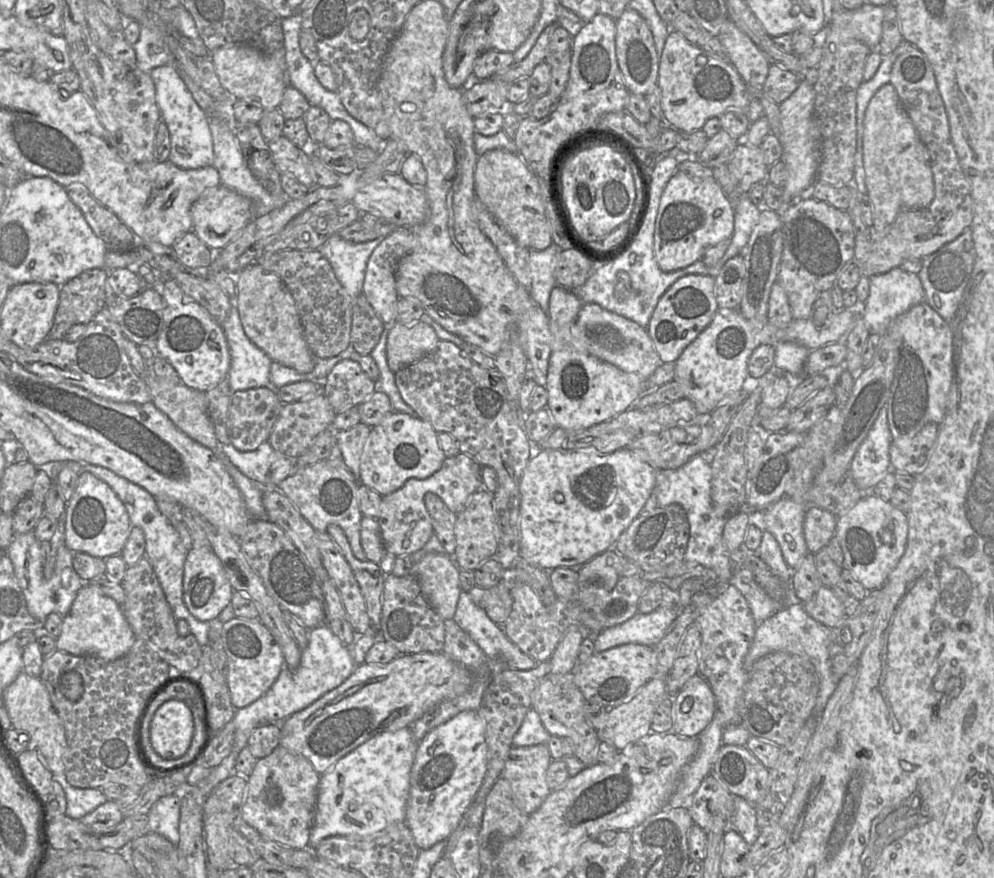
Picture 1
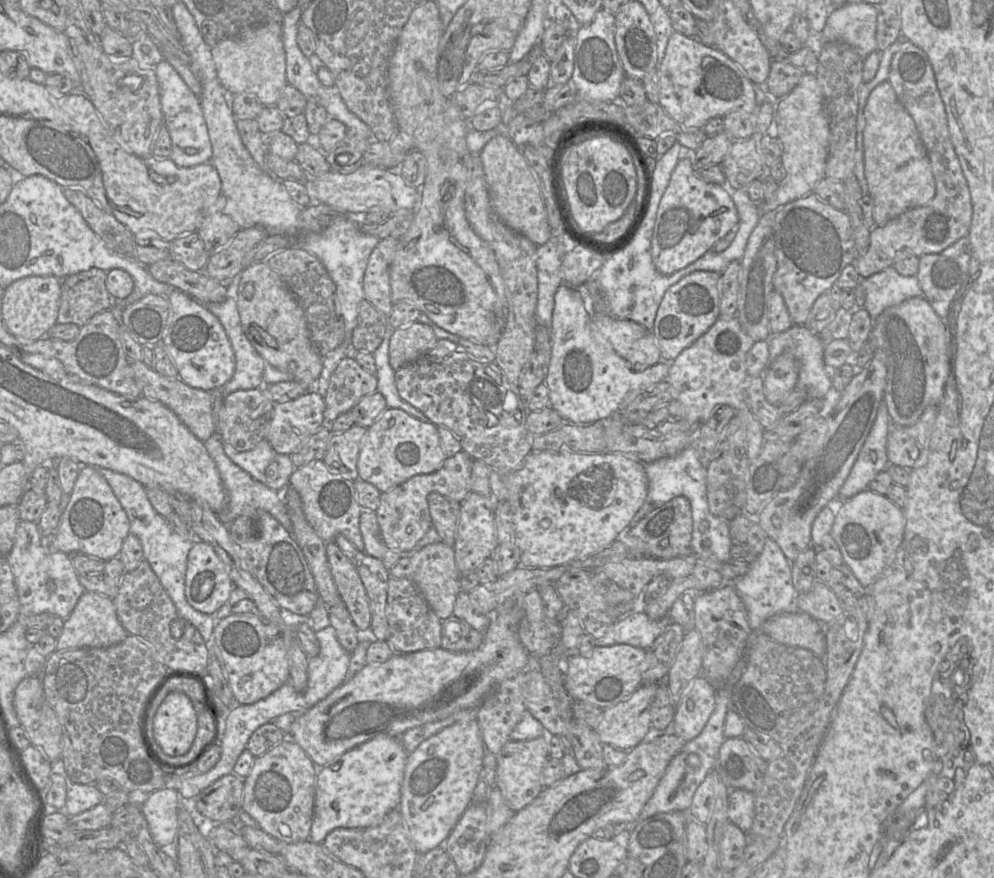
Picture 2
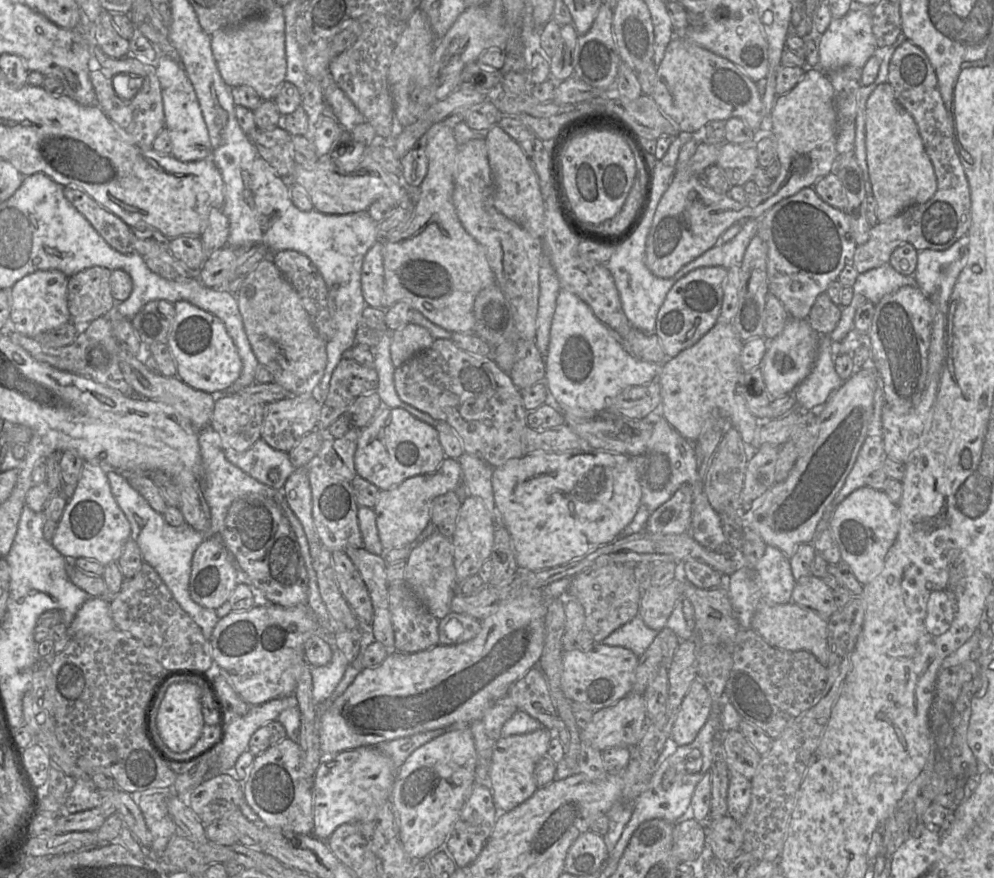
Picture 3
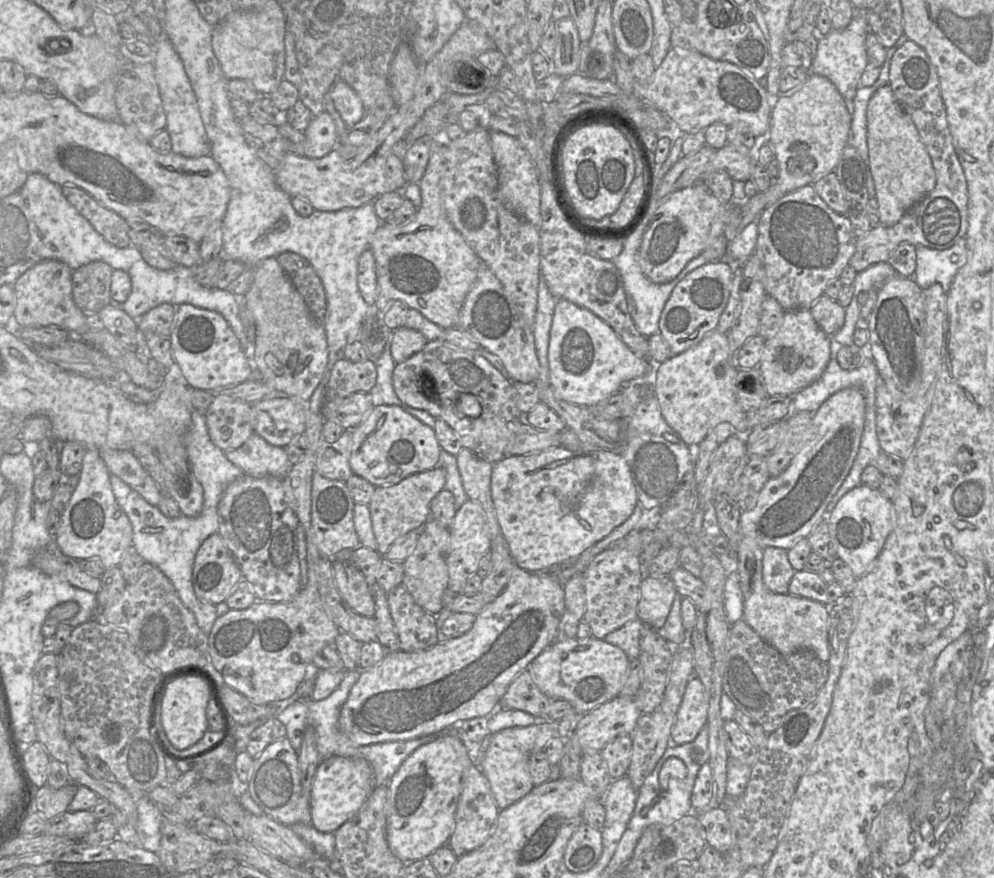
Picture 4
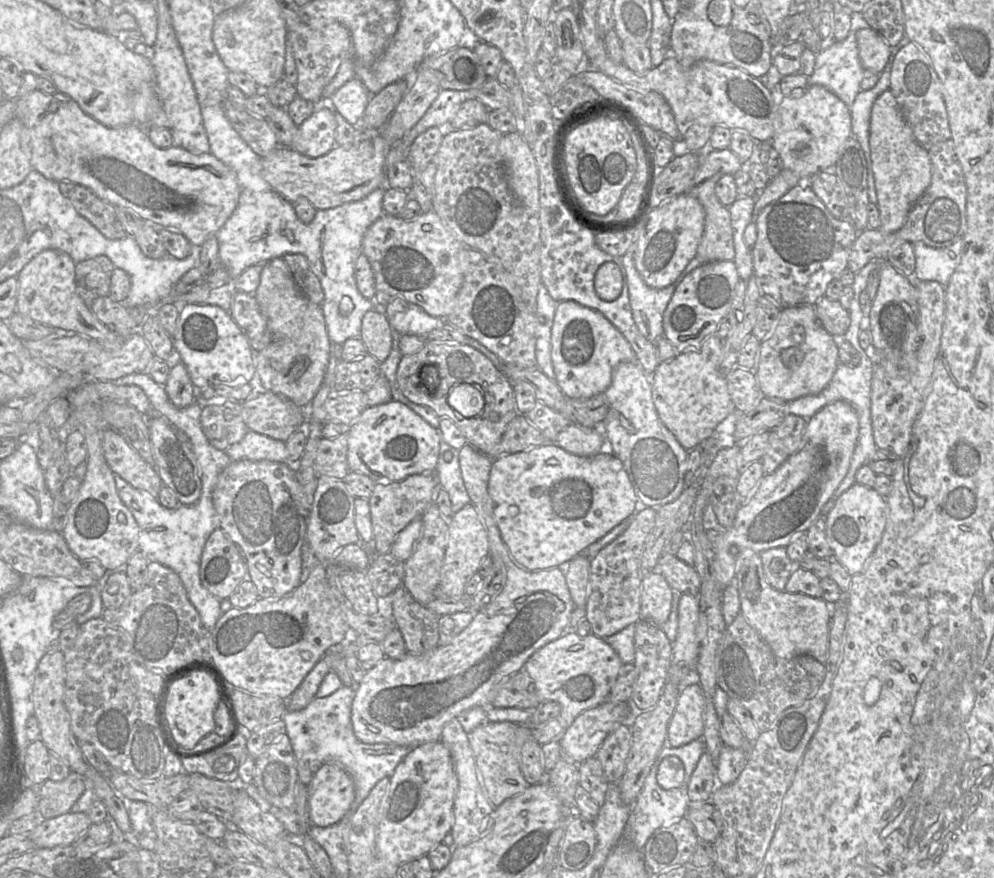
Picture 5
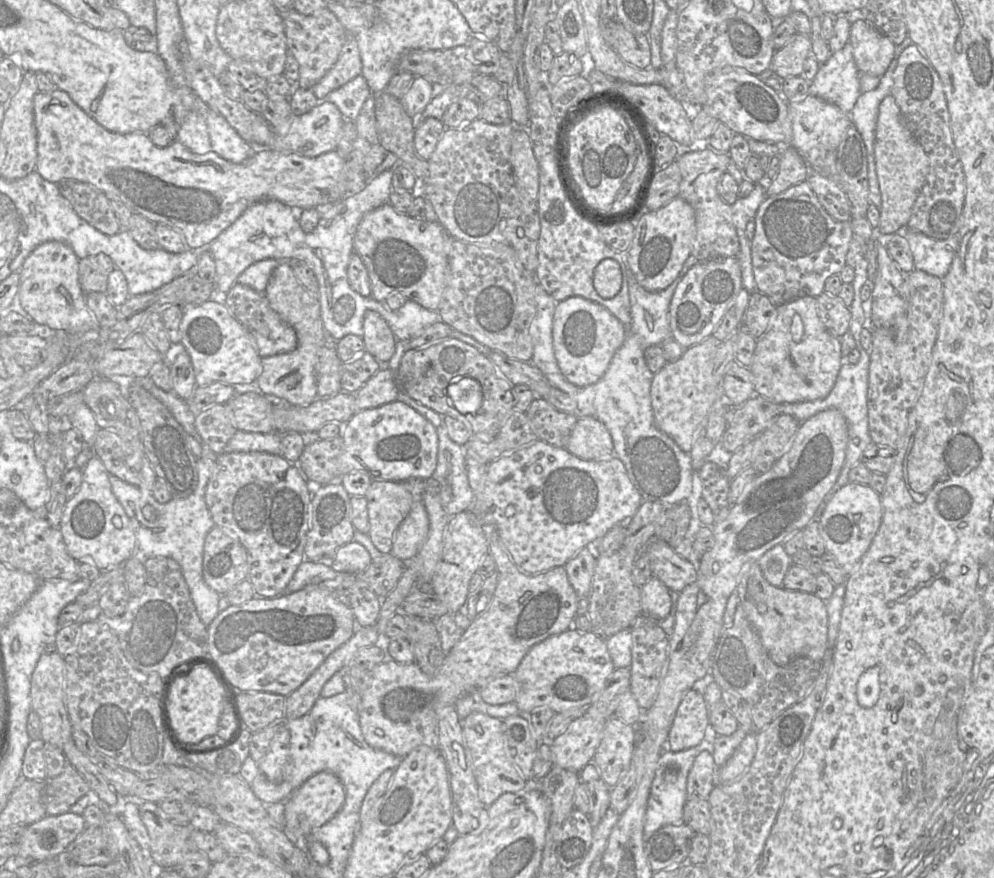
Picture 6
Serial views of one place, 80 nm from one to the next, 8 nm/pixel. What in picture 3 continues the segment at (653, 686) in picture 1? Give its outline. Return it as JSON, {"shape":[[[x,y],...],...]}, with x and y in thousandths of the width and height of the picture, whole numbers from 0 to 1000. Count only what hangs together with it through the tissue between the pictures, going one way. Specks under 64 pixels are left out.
{"shape":[[[633,789],[618,803],[598,810],[584,842],[605,856],[618,850],[638,852],[649,835],[650,821],[648,793]]]}

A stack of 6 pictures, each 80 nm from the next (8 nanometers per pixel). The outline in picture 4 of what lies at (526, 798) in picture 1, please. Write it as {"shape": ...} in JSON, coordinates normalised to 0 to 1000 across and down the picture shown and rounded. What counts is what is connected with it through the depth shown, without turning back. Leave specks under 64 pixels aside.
{"shape":[[[561,821],[541,822],[529,828],[508,829],[493,837],[493,846],[482,875],[490,886],[496,910],[503,923],[517,916],[536,899],[537,893],[532,879],[533,861],[539,855],[547,854],[550,845],[560,838]]]}

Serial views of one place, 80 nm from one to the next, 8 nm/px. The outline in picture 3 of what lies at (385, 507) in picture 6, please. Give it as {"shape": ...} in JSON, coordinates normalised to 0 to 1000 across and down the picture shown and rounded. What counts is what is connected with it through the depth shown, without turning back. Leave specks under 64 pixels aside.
{"shape":[[[449,521],[436,539],[419,541],[390,558],[382,558],[374,580],[386,628],[414,623],[433,595],[435,569],[453,559],[459,559],[464,550],[465,534],[461,523]]]}

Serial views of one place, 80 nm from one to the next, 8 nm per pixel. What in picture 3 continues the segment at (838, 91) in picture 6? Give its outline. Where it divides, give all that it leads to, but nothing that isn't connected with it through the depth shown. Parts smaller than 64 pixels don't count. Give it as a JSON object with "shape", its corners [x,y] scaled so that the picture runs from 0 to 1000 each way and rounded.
{"shape":[[[855,10],[848,19],[837,21],[832,34],[827,39],[823,54],[823,77],[830,83],[850,75],[868,77],[882,58],[882,47],[877,34],[876,10]]]}

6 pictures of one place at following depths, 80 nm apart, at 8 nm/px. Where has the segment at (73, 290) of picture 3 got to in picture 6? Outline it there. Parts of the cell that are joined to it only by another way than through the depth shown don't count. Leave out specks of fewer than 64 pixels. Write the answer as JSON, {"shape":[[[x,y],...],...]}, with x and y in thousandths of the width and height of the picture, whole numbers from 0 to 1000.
{"shape":[[[105,288],[79,296],[79,322],[85,335],[107,334],[109,315],[115,305],[113,295]]]}

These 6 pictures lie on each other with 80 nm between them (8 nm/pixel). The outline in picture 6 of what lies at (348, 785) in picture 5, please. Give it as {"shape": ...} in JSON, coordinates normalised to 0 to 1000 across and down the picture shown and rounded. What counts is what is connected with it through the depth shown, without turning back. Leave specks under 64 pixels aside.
{"shape":[[[330,878],[315,883],[286,912],[286,949],[296,961],[309,968],[314,945],[332,935],[346,917],[347,909],[346,894],[338,883]]]}

